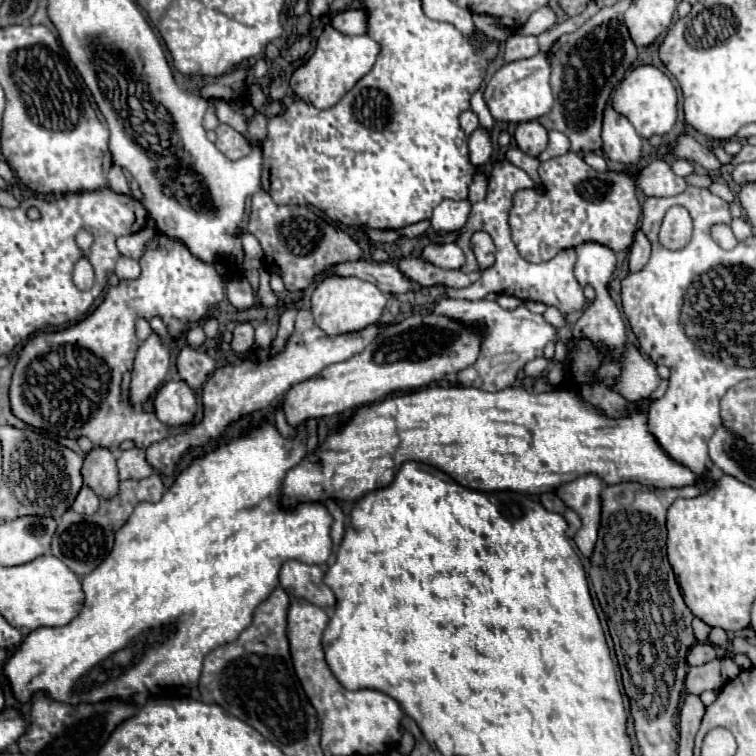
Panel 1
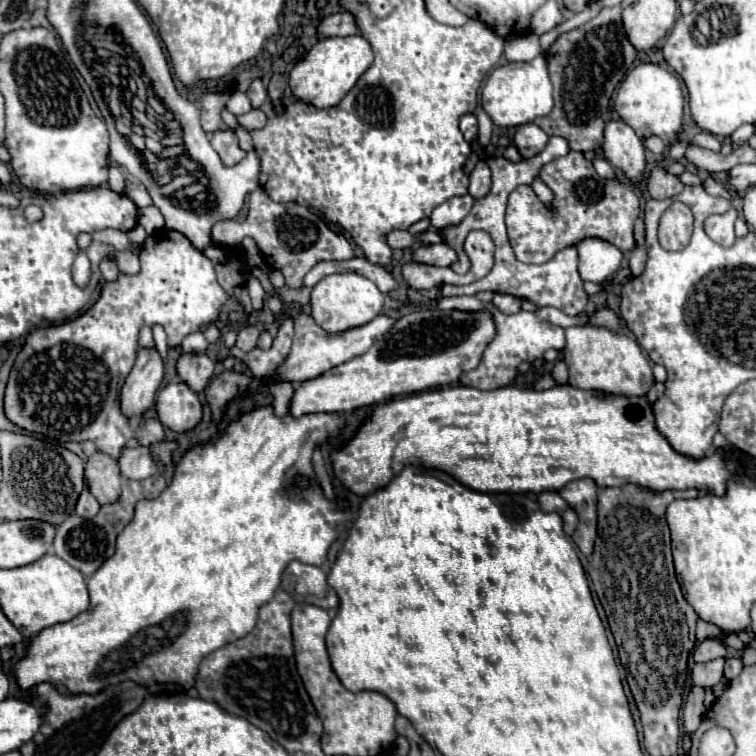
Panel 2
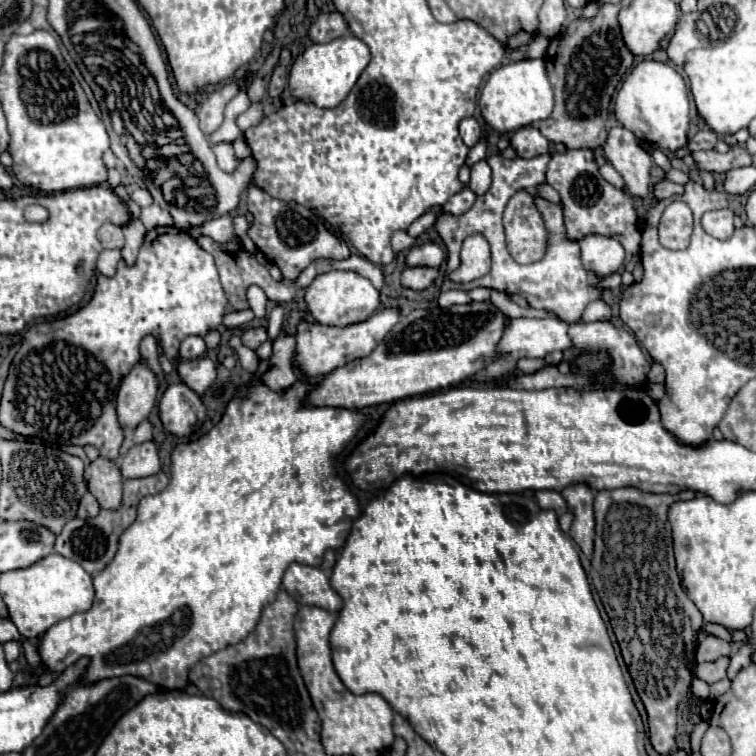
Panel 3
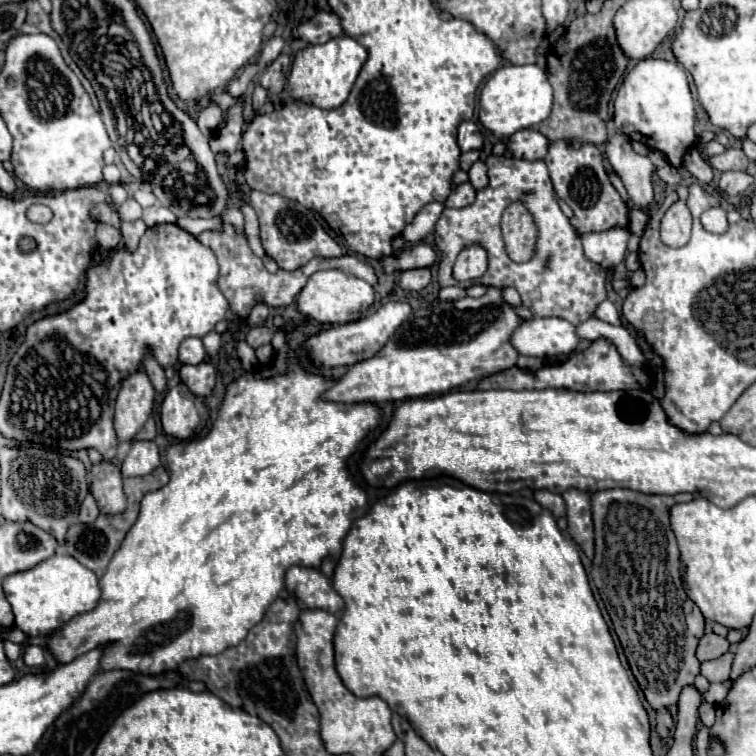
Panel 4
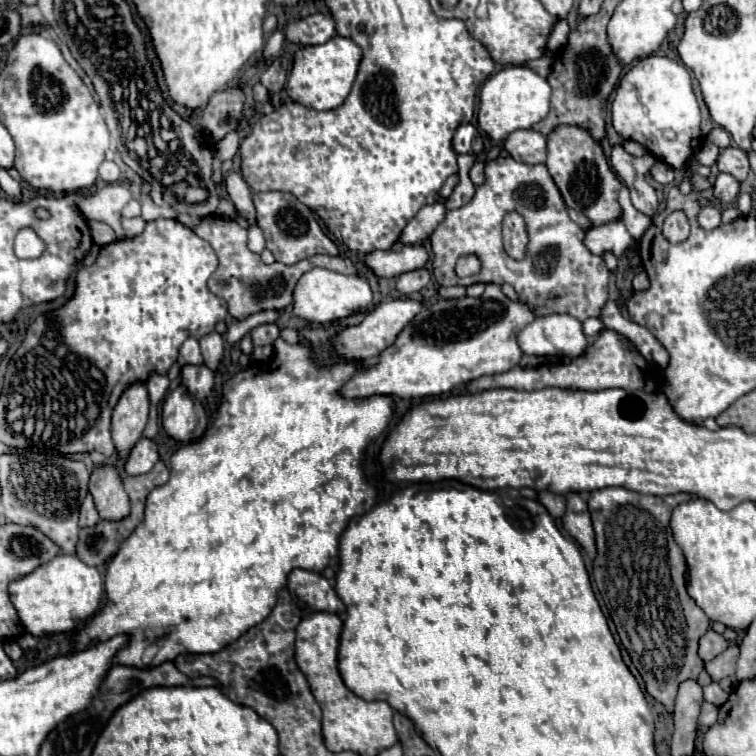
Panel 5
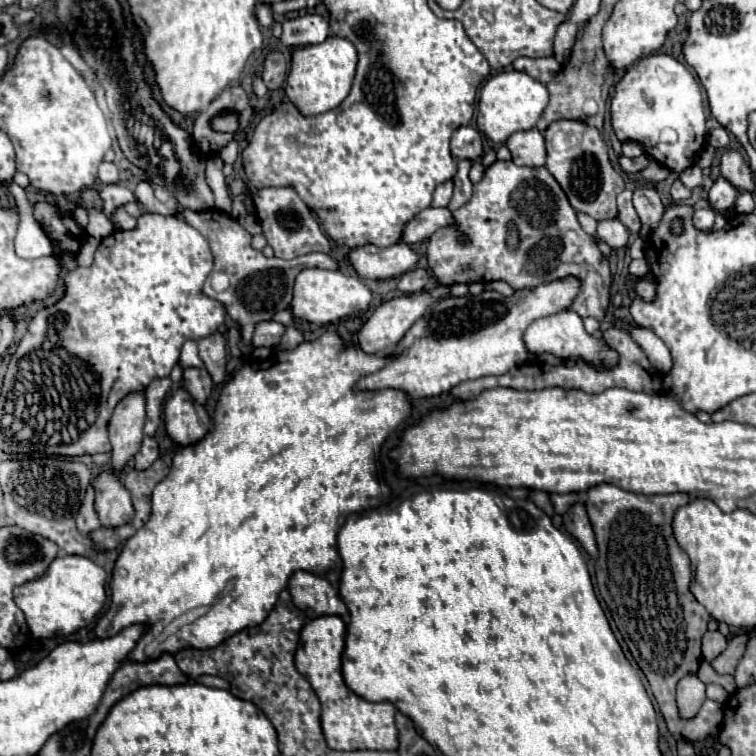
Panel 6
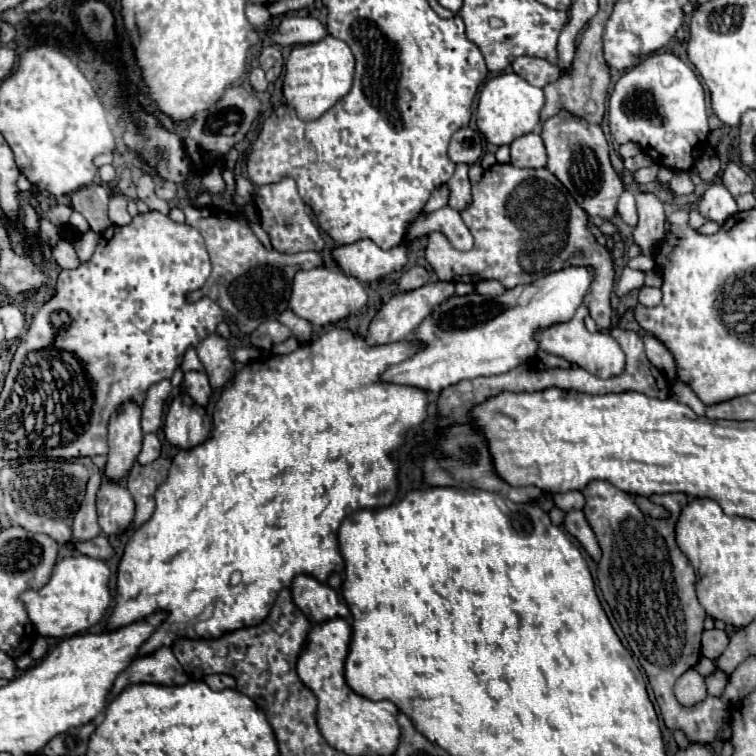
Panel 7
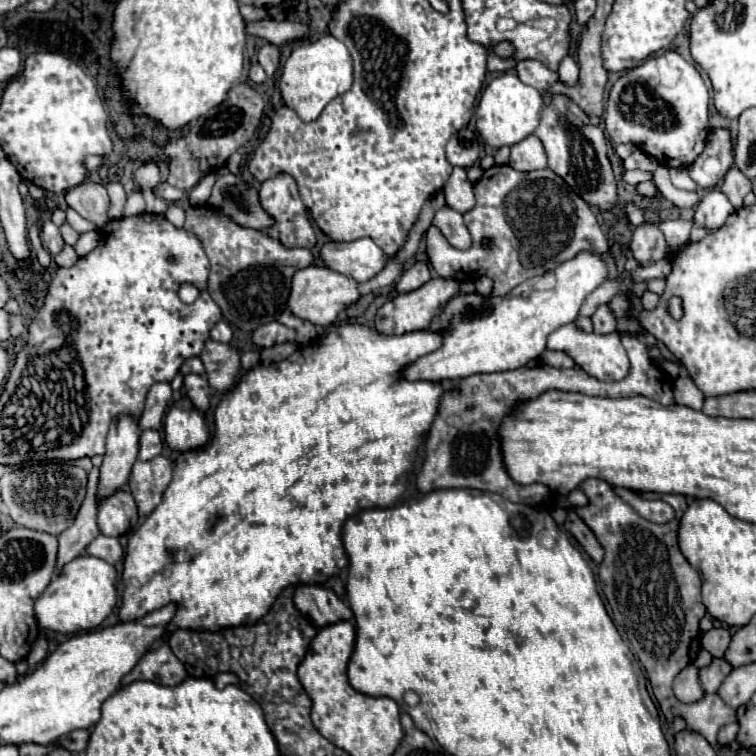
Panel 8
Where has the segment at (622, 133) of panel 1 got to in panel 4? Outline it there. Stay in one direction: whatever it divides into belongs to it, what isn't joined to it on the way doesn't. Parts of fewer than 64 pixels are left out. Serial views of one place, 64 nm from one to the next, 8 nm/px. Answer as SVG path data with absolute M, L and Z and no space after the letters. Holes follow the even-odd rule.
M614 134L606 142L606 156L612 170L622 178L634 206L648 208L654 200L652 160L648 156L638 156L630 146L630 138L624 134Z

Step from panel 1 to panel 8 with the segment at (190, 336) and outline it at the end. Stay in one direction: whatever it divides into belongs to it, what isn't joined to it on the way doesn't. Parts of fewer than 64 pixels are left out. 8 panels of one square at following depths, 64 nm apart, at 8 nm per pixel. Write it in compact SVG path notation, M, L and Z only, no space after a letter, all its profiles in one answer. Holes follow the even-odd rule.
M188 358L184 364L182 364L182 368L180 368L180 372L182 374L192 374L192 372L196 372L196 374L204 374L204 366L202 366L202 362L198 360L198 358Z

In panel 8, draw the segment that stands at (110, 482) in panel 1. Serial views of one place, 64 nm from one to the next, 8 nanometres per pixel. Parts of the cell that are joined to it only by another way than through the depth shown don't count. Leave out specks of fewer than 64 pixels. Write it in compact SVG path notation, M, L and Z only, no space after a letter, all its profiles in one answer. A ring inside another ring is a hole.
M118 490L114 496L98 504L98 528L104 536L122 536L140 522L136 502L126 490Z

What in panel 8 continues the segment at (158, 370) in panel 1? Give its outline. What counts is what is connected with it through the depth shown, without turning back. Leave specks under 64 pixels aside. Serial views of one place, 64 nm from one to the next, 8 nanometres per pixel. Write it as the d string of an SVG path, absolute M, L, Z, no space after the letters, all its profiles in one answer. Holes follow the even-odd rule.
M120 416L112 422L108 440L106 440L106 454L100 466L100 480L96 500L104 500L112 496L112 492L120 490L130 476L132 464L138 456L138 424L130 416Z

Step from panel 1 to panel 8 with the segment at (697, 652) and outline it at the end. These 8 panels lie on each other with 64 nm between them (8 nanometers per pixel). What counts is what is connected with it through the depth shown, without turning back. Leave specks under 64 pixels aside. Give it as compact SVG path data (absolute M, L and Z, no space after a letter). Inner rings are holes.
M712 628L710 632L706 632L702 636L702 646L714 656L714 658L722 658L728 644L732 640L732 634L728 628Z

